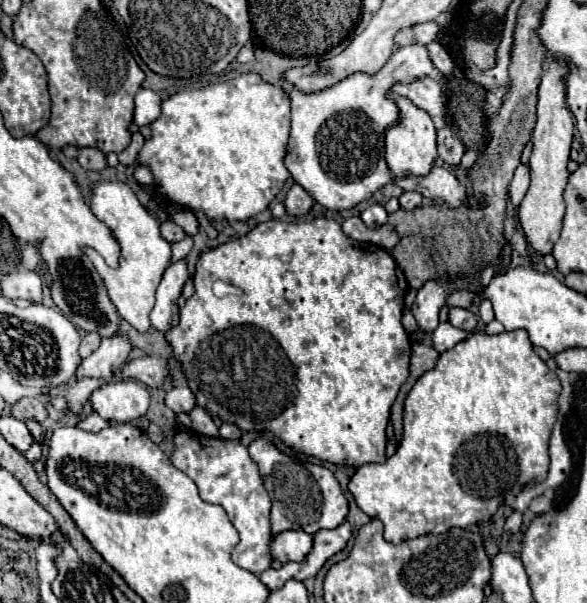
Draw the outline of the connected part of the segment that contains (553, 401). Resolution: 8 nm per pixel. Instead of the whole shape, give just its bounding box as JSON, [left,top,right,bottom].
[349,331,561,543]

